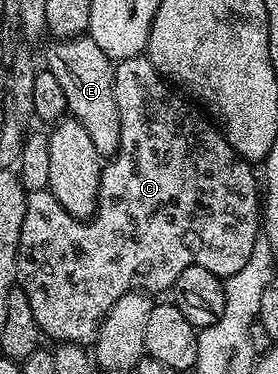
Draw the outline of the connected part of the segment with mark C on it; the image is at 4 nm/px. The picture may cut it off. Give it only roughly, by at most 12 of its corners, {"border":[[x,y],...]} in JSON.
{"border":[[147,56],[115,63],[120,146],[90,220],[31,191],[16,280],[91,343],[133,287],[225,280],[258,174]]}

